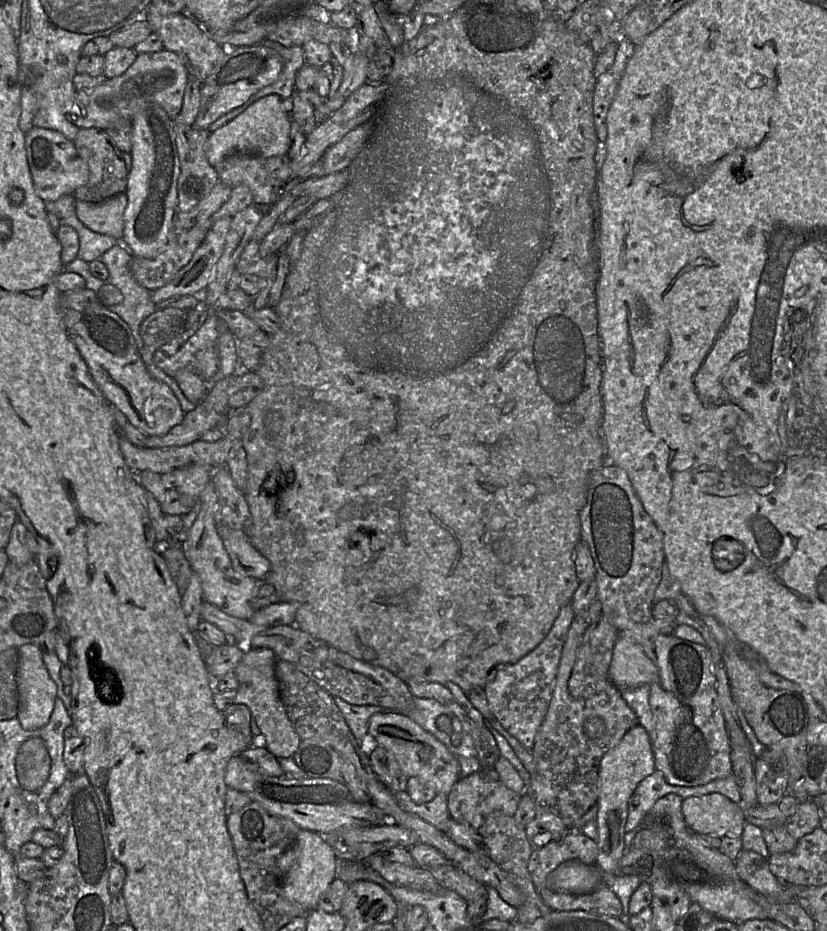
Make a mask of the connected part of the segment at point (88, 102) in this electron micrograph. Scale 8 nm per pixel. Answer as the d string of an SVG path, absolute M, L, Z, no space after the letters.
M163 49L142 53L124 74L108 79L99 86L76 91L75 105L69 119L80 129L106 130L119 118L132 121L143 107L156 103L175 121L182 108L187 82L187 69L175 52Z

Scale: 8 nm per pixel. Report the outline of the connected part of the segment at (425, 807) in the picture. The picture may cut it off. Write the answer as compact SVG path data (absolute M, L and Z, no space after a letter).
M406 791L393 793L398 805L429 823L441 832L447 831L451 819L447 807L447 795L438 793L431 801L417 804L409 797Z

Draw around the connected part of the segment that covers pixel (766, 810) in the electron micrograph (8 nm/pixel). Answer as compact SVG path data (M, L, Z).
M791 793L785 794L774 804L745 806L738 805L744 812L745 821L762 829L762 835L770 855L792 851L797 845L797 839L790 836L784 828L786 820L794 815L800 801Z

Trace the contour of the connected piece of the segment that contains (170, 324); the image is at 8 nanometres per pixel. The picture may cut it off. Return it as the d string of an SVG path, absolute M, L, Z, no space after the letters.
M165 308L157 310L143 321L140 333L150 351L156 352L184 332L187 311Z

